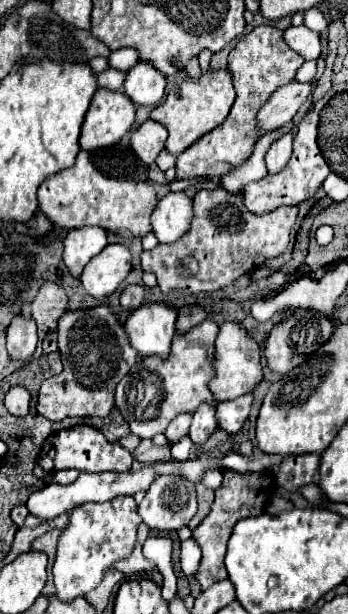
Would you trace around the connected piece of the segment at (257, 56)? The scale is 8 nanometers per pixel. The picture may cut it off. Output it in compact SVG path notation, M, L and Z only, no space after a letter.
M260 25L254 27L248 35L244 35L228 55L228 69L232 73L236 89L236 101L232 105L232 111L222 125L200 137L184 153L178 155L176 179L212 177L212 175L222 177L232 167L244 165L254 153L254 145L260 137L260 127L256 125L256 111L262 109L262 105L278 87L288 85L294 79L302 63L304 57L284 43L282 31L276 27Z

